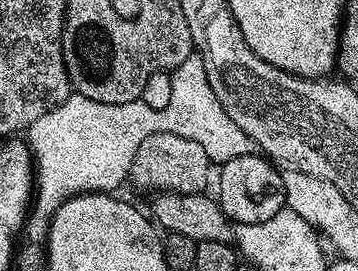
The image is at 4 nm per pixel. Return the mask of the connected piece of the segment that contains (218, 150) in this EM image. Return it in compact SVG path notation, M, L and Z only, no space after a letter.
M200 57L183 60L183 64L172 71L172 76L171 100L162 110L147 108L140 100L127 104L99 104L73 92L63 104L48 110L29 126L27 145L33 155L35 189L23 234L29 237L26 239L30 243L48 243L51 220L67 199L80 194L116 191L116 186L128 179L135 152L139 152L139 144L143 144L147 136L171 132L195 140L213 164L254 153L251 137L227 116L215 98Z

